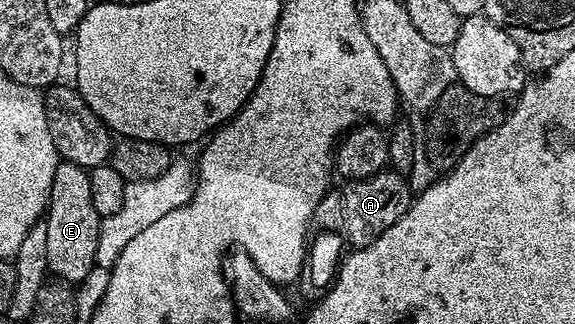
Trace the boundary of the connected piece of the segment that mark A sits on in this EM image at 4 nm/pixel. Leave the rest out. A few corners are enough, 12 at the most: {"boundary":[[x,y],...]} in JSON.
{"boundary":[[391,168],[342,190],[342,233],[369,246],[410,208],[409,179]]}

